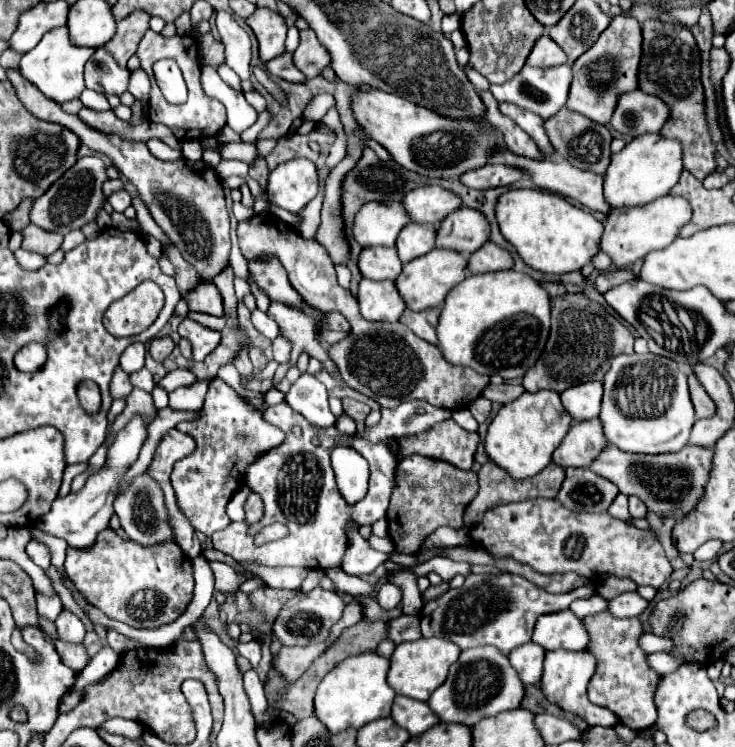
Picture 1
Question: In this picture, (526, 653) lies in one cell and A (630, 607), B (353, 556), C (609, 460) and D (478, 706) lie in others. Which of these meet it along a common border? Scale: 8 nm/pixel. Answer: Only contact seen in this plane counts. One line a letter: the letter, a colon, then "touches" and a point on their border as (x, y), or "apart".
A: apart
B: apart
C: apart
D: touches (515, 671)

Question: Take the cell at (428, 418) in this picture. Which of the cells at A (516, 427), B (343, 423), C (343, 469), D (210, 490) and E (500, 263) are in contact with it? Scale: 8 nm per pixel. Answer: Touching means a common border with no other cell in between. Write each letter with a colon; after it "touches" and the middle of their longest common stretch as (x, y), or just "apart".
A: apart
B: touches (344, 433)
C: touches (334, 472)
D: touches (268, 448)
E: apart

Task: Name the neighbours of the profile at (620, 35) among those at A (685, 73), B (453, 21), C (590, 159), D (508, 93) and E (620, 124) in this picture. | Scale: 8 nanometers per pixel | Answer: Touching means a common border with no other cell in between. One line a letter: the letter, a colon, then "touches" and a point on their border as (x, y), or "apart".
A: touches (640, 55)
B: apart
C: touches (585, 116)
D: touches (570, 86)
E: touches (616, 102)

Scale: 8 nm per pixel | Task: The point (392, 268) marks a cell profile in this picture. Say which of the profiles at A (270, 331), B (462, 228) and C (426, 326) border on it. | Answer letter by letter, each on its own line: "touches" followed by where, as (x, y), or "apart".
A: apart
B: apart
C: apart

